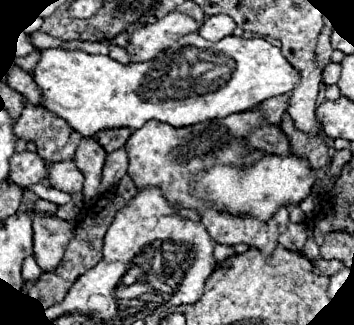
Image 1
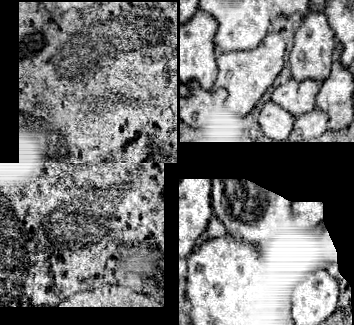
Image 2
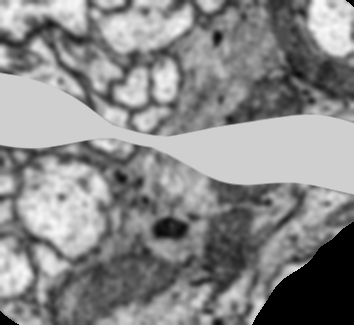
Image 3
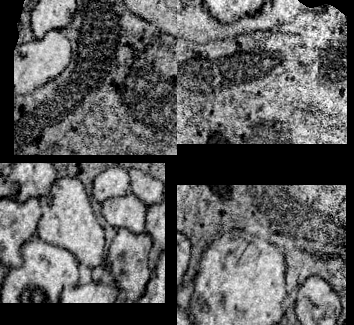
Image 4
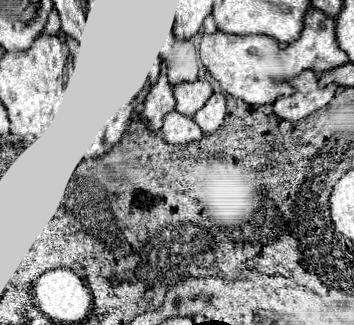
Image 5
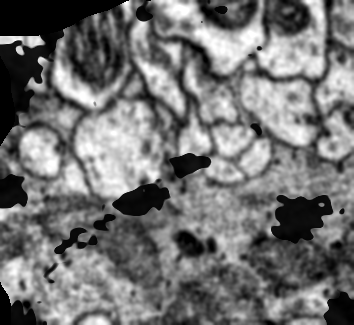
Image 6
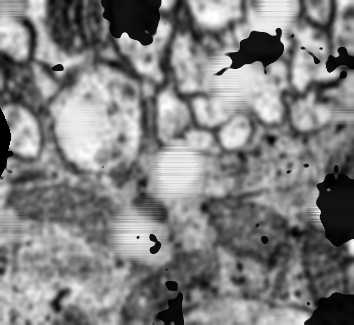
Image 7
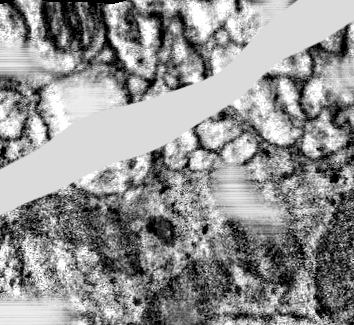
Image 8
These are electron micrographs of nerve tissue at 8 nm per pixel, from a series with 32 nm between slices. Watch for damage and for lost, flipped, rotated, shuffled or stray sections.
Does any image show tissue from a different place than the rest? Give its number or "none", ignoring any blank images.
1

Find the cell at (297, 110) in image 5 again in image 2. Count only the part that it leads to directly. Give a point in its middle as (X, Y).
(201, 109)

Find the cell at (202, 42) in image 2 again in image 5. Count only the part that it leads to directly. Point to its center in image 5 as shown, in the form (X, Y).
(316, 51)

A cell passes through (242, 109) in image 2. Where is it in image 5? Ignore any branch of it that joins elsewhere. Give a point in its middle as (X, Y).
(243, 65)

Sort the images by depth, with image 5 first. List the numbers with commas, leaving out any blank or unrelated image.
5, 6, 3, 8, 4, 7, 2

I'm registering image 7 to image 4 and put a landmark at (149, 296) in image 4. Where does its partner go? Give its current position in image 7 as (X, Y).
(161, 43)

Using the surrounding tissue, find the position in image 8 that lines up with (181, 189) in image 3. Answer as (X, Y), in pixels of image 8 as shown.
(198, 212)

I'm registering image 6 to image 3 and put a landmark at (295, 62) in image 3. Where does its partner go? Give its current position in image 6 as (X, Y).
(344, 245)

